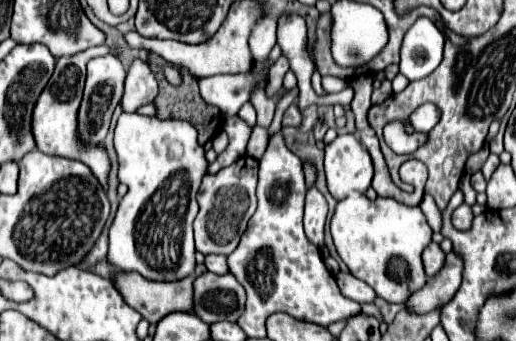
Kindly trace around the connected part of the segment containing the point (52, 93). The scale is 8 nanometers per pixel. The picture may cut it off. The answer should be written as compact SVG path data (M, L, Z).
M105 45L93 47L89 51L71 55L71 57L59 57L53 77L49 79L47 87L41 91L35 107L33 107L33 115L31 115L31 133L35 139L35 147L41 153L47 155L59 155L59 157L69 157L69 159L77 159L83 161L93 175L99 179L99 183L103 187L107 187L107 173L109 173L109 159L107 153L103 149L103 145L97 147L85 147L79 139L77 139L77 107L81 103L81 91L85 85L85 65L91 57L106 54L119 54L118 49L107 49Z

